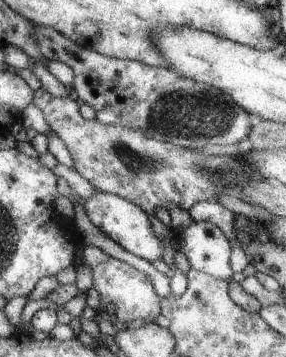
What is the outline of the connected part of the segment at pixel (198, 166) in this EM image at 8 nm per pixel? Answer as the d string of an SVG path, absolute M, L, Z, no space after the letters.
M44 88L34 92L32 103L43 111L43 115L60 139L68 148L74 160L75 170L98 191L112 194L141 207L150 217L156 216L156 209L163 207L167 209L168 203L176 205L184 211L200 201L212 201L218 203L221 195L234 195L233 186L236 188L246 186L249 182L264 179L254 166L240 158L230 158L229 154L223 157L211 157L202 151L181 148L173 143L154 139L143 129L129 128L123 125L110 125L100 123L96 118L85 119L80 114L80 102L74 97L61 98L50 95Z

